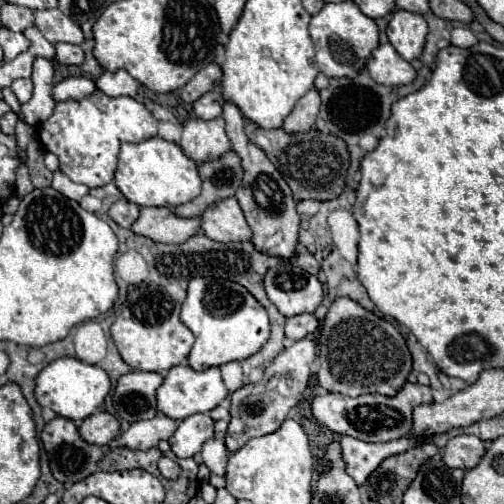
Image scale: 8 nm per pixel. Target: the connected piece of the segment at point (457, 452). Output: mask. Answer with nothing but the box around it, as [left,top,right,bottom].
[443,435,485,471]

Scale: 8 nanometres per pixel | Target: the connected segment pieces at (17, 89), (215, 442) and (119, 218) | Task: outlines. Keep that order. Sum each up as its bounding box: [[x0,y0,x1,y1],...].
[[11,79,33,103],[201,439,229,475],[107,199,139,229]]

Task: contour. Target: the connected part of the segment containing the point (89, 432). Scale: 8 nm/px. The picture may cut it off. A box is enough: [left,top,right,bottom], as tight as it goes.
[79,411,119,445]

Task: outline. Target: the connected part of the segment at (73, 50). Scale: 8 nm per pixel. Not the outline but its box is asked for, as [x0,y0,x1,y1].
[55,43,83,65]

